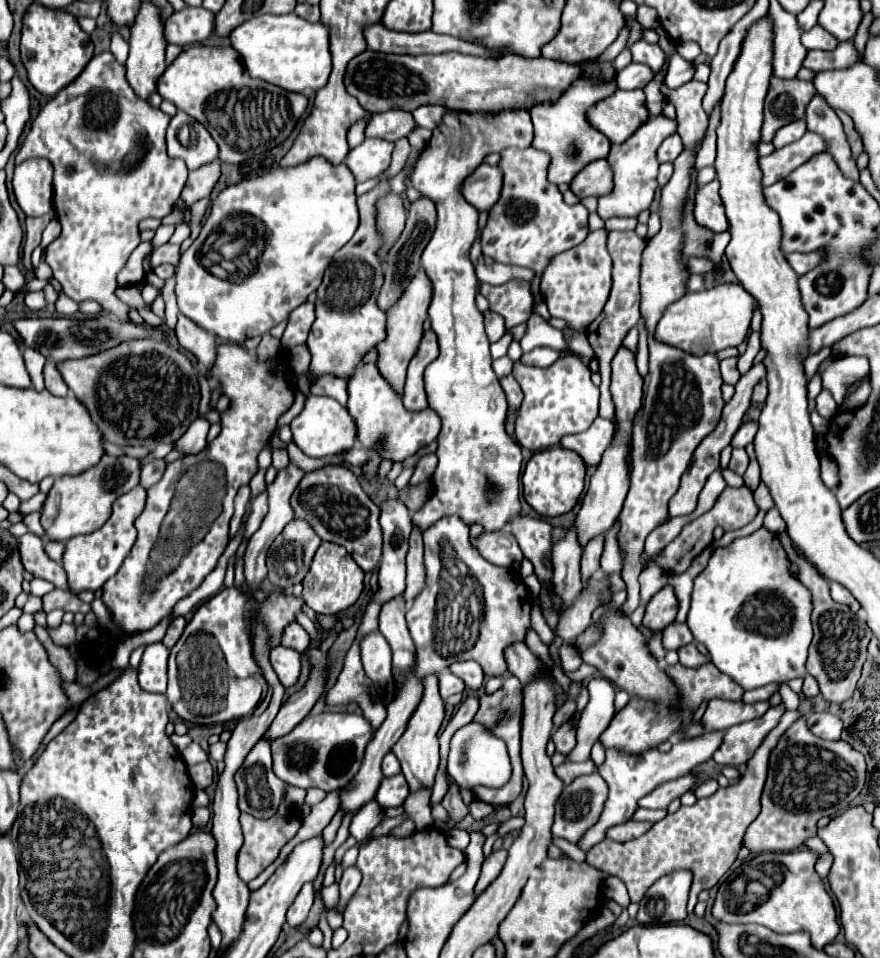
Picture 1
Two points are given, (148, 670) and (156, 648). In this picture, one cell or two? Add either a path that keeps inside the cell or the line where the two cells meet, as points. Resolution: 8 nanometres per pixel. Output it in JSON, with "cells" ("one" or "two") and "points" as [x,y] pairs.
{"cells":"one","points":[[145,668]]}

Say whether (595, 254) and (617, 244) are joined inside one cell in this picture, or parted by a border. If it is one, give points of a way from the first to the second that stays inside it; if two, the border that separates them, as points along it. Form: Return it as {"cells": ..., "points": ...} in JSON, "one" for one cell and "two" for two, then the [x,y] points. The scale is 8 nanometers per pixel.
{"cells":"two","points":[[586,332],[589,325],[603,311],[603,307],[611,292],[612,257],[606,246],[608,232]]}

